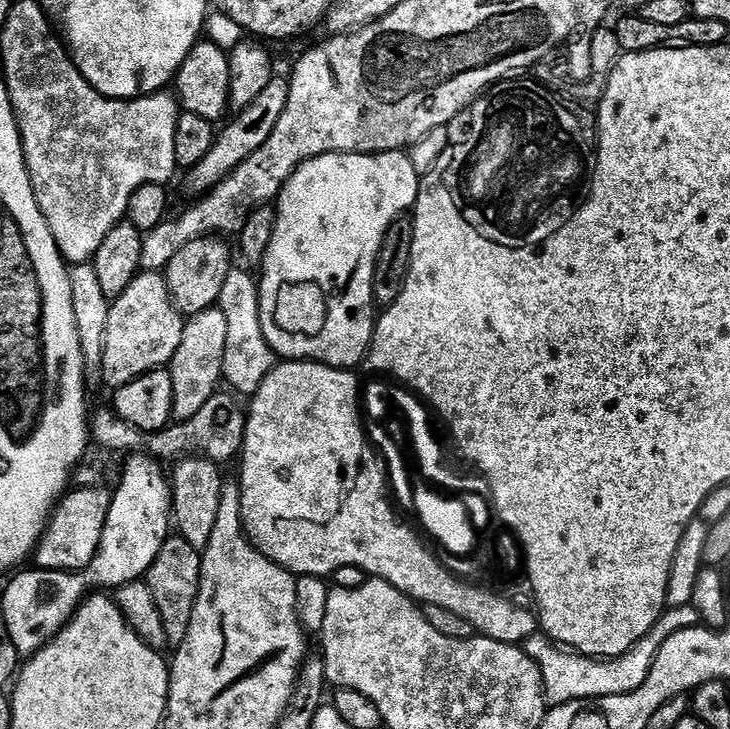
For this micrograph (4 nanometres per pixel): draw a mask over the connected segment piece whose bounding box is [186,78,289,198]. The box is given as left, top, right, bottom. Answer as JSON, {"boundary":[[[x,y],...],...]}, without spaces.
{"boundary":[[[272,79],[270,86],[266,86],[266,90],[262,90],[262,94],[258,94],[258,98],[254,98],[254,102],[250,102],[248,108],[239,109],[235,113],[236,117],[232,121],[229,119],[223,125],[225,128],[221,127],[217,131],[210,154],[206,154],[206,158],[202,158],[198,166],[187,169],[188,188],[193,192],[193,197],[199,198],[205,192],[217,188],[234,169],[246,162],[246,158],[250,158],[250,154],[254,154],[254,150],[258,150],[258,146],[262,146],[262,142],[266,142],[266,138],[270,138],[274,126],[278,126],[278,118],[282,118],[282,110],[286,110],[288,85],[287,79]]]}

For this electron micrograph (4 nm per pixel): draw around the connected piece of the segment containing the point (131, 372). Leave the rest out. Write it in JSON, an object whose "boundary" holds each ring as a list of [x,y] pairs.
{"boundary":[[[141,271],[140,275],[134,278],[134,282],[126,286],[125,292],[110,304],[110,318],[106,322],[106,350],[102,354],[102,374],[105,385],[115,390],[142,374],[171,364],[174,350],[178,350],[178,342],[182,342],[184,322],[185,317],[181,316],[174,306],[163,275],[160,272]]]}

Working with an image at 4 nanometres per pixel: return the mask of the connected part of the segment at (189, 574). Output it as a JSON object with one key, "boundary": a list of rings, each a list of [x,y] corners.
{"boundary":[[[178,534],[169,535],[164,541],[162,550],[158,550],[158,558],[150,566],[146,583],[150,594],[154,594],[154,606],[158,606],[158,614],[162,618],[162,630],[166,630],[166,644],[175,650],[186,638],[186,630],[190,630],[190,618],[194,614],[194,602],[198,598],[200,585],[201,549],[190,546]]]}

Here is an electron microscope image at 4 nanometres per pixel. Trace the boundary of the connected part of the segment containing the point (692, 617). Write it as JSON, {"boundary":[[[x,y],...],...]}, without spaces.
{"boundary":[[[690,606],[687,608],[668,608],[654,626],[626,654],[611,658],[582,656],[579,652],[565,650],[543,634],[531,636],[522,647],[527,656],[540,667],[544,679],[544,699],[549,705],[569,704],[575,700],[590,700],[598,696],[617,696],[638,690],[650,674],[650,666],[666,638],[678,634],[678,630],[694,628],[700,624],[700,615]]]}

